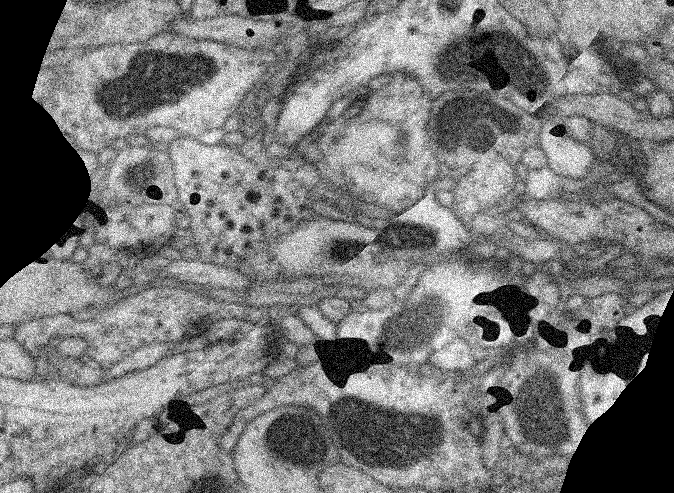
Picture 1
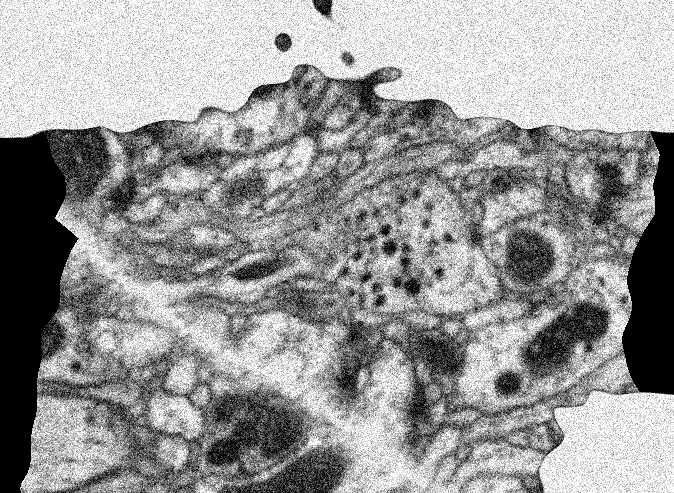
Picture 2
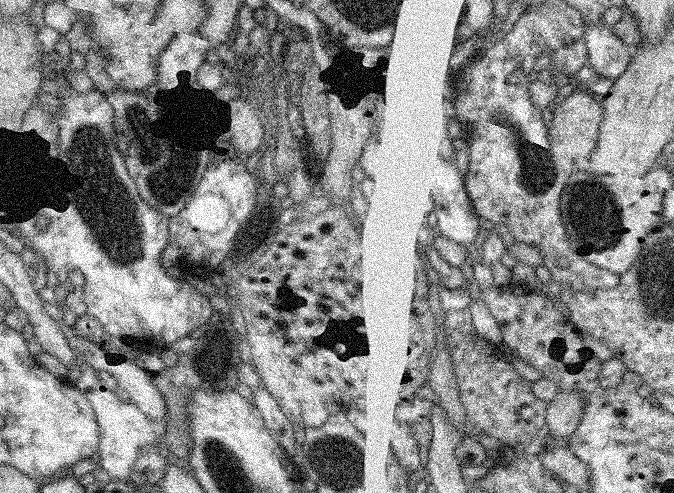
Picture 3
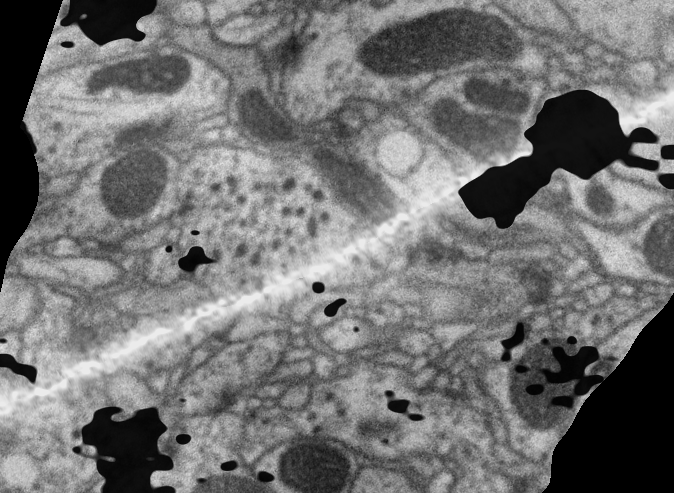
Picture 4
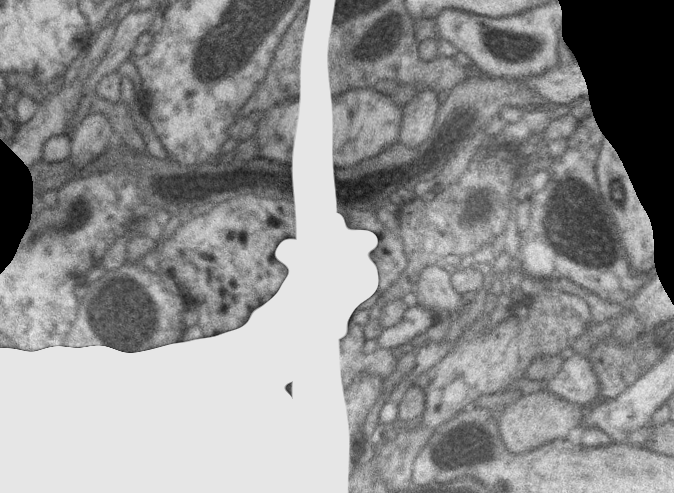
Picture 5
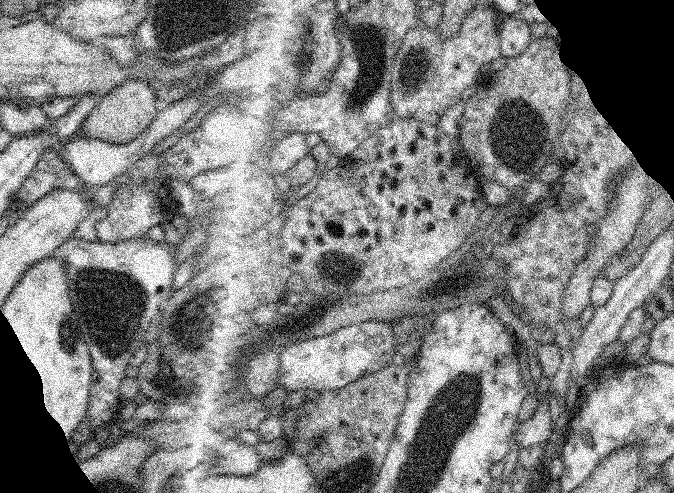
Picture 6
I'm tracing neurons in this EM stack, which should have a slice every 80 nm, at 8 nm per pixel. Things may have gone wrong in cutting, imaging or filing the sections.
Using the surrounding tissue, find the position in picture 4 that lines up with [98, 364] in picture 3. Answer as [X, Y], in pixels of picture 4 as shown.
[289, 0]

